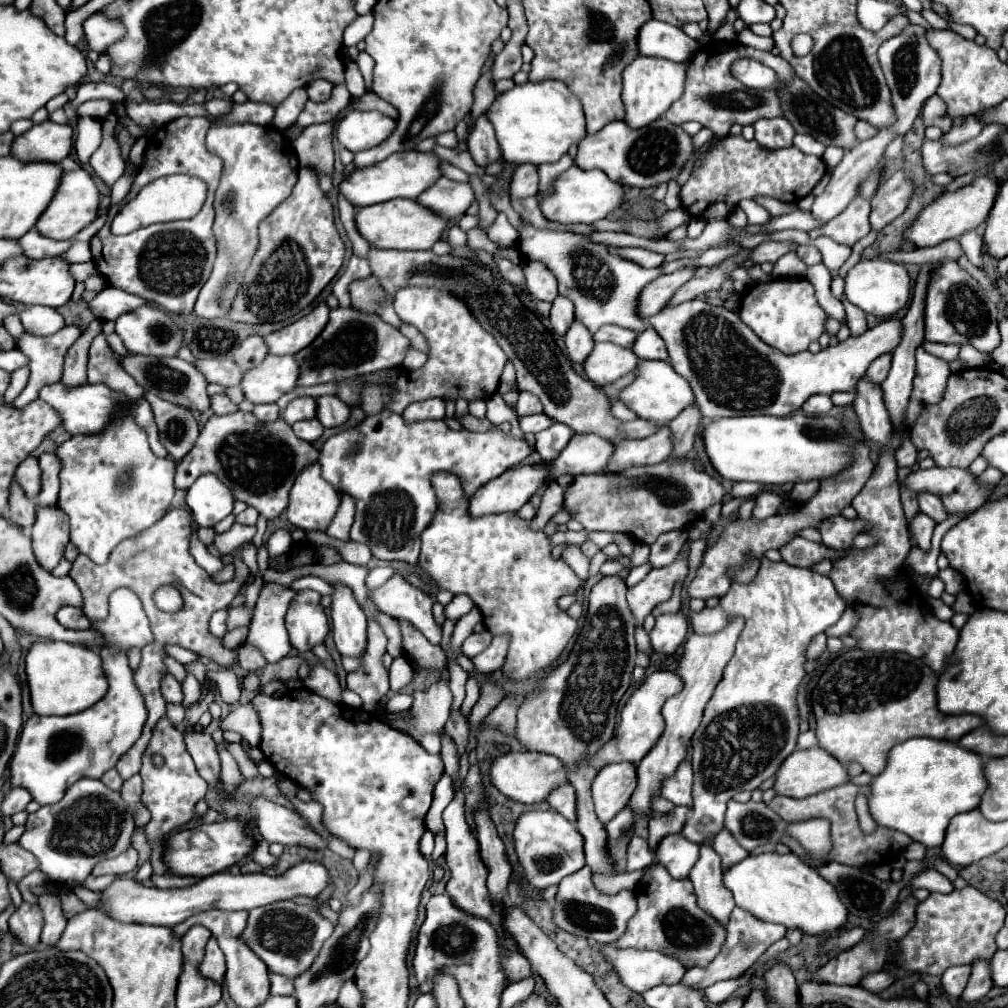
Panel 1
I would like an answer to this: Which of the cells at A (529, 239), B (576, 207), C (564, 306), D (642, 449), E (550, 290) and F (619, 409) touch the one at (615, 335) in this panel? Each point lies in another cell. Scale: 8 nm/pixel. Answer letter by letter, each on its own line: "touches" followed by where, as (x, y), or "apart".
A: touches (617, 325)
B: apart
C: apart
D: apart
E: apart
F: apart

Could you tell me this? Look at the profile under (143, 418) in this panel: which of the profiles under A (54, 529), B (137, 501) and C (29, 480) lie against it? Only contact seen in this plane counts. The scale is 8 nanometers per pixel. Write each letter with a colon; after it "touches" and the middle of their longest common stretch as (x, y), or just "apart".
A: apart
B: touches (146, 438)
C: apart

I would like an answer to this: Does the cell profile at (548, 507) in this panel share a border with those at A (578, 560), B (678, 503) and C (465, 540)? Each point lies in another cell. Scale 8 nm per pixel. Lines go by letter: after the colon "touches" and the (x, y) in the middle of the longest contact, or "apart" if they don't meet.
A: apart
B: touches (563, 498)
C: touches (533, 528)

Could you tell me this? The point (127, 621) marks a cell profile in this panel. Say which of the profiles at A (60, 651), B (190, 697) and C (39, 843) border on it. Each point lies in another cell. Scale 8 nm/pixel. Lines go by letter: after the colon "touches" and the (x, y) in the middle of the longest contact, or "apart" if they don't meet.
A: touches (90, 705)
B: apart
C: touches (69, 788)

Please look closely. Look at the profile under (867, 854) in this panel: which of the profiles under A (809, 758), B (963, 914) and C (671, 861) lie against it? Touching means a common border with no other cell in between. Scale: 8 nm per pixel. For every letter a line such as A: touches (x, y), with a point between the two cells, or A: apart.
A: touches (814, 793)
B: apart
C: apart

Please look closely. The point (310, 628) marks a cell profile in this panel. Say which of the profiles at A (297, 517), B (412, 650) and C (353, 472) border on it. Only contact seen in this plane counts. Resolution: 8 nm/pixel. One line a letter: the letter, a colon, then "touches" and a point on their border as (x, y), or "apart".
A: apart
B: apart
C: apart

